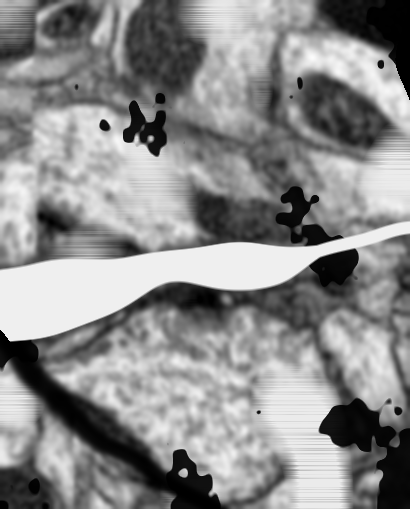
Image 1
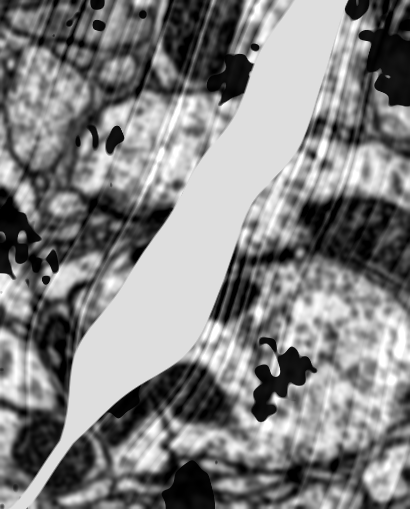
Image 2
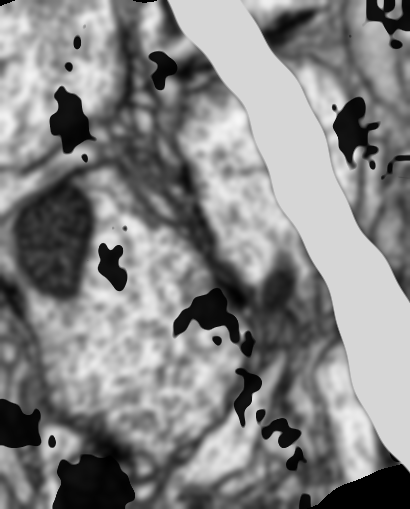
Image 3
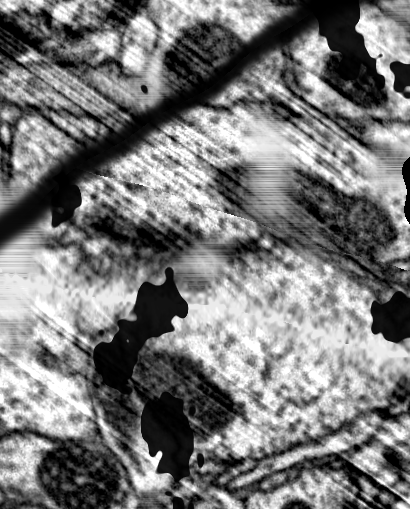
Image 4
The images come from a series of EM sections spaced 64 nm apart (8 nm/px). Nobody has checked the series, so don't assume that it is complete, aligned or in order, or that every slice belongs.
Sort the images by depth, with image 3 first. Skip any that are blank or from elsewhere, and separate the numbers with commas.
3, 1, 4, 2

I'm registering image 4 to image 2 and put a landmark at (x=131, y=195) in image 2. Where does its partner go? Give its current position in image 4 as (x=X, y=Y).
(x=138, y=215)

